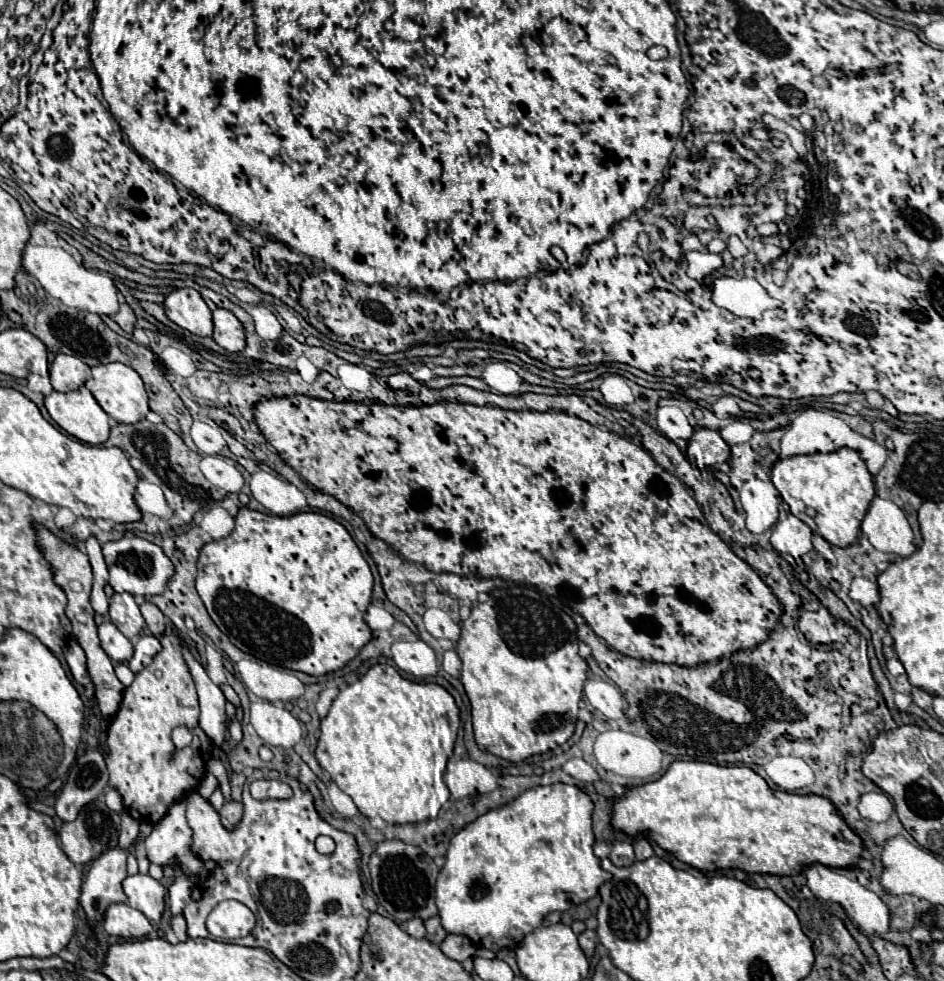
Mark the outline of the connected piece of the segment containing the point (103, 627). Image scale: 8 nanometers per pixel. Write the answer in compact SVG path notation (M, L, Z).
M102 622L98 626L98 638L104 648L104 652L116 660L116 662L128 662L134 654L130 640L112 624L112 622Z

